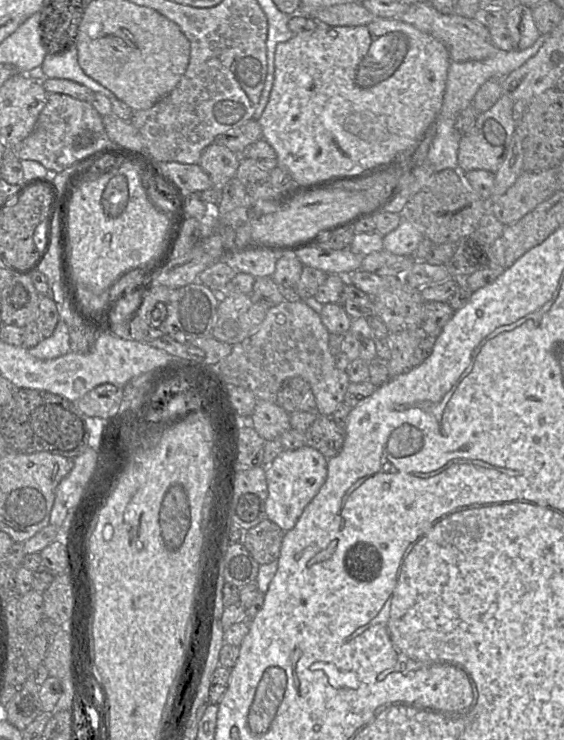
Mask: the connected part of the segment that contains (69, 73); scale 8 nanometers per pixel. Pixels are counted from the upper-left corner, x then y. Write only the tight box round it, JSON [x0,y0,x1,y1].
[41,44,117,99]

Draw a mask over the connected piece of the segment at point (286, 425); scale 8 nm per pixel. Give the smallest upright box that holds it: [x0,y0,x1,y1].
[248,400,291,441]

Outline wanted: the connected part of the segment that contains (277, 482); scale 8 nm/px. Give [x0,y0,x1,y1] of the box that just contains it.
[265,445,328,532]

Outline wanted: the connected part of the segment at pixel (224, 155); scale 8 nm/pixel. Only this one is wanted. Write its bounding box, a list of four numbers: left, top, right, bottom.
[199,142,239,189]

